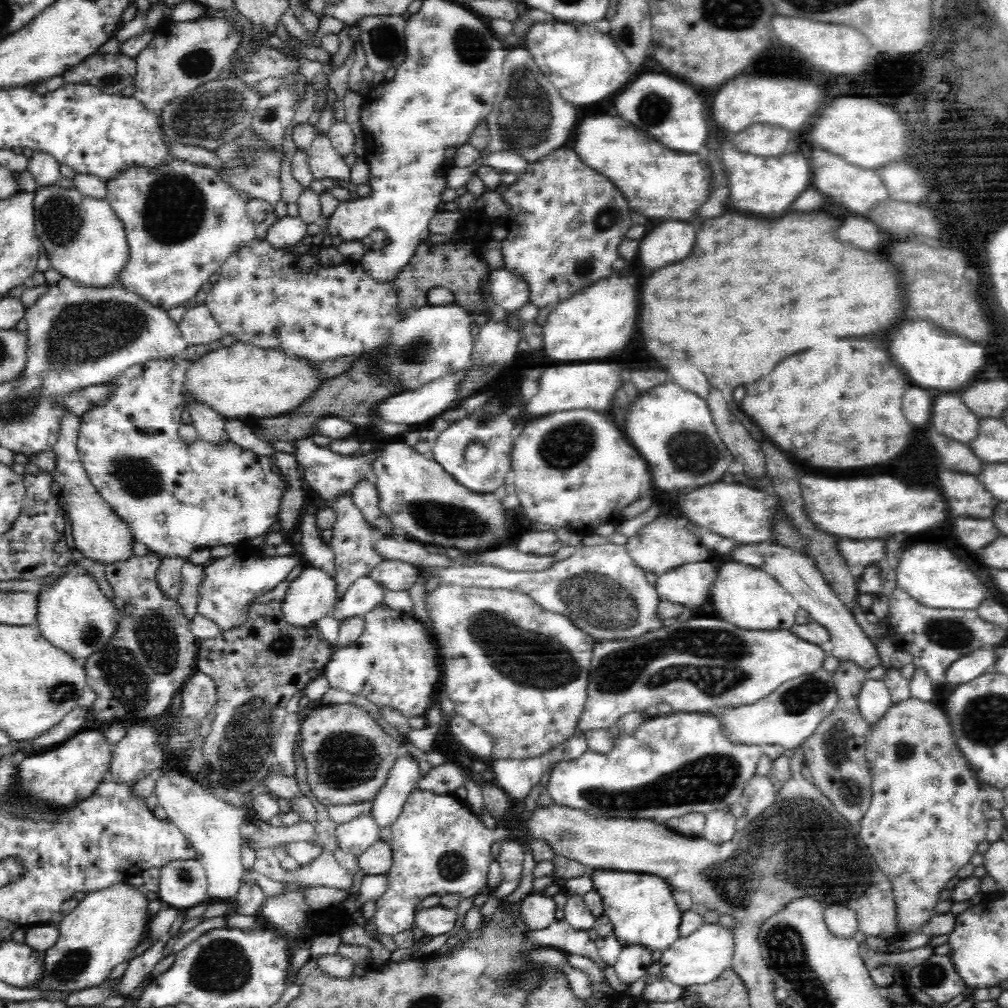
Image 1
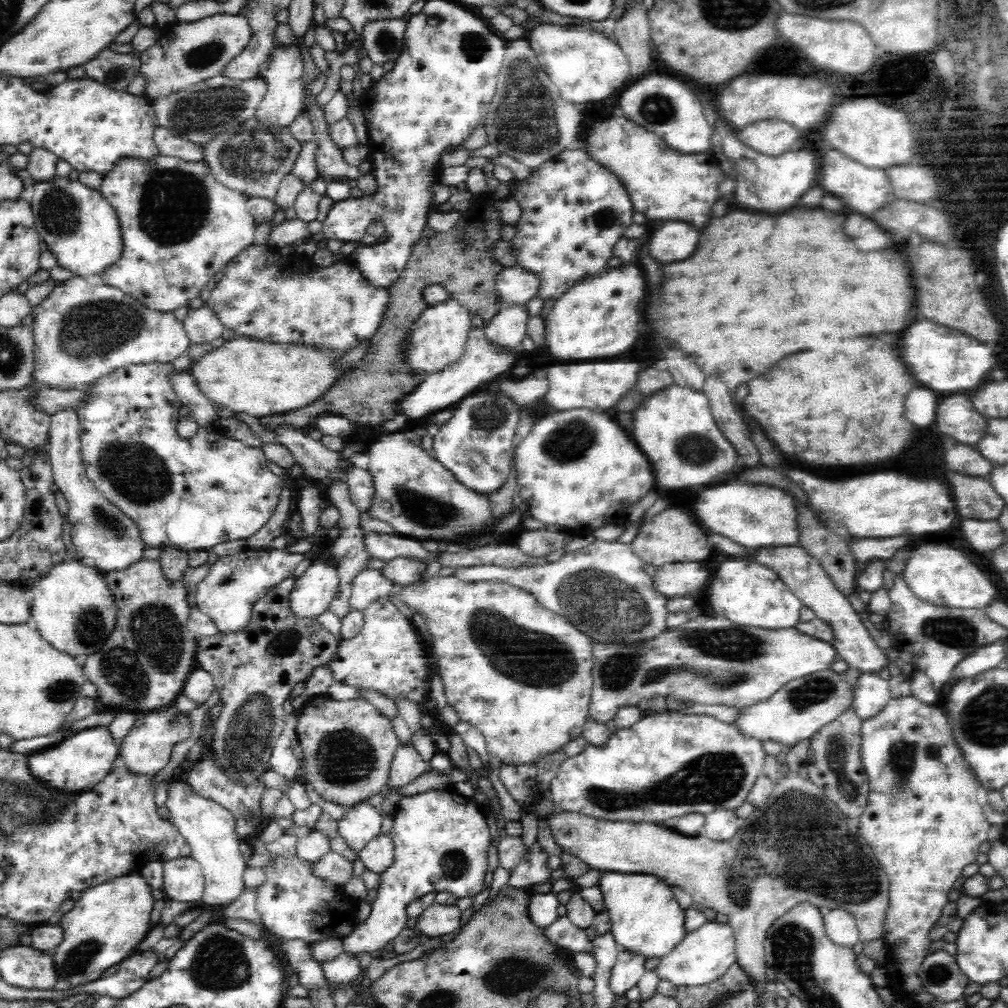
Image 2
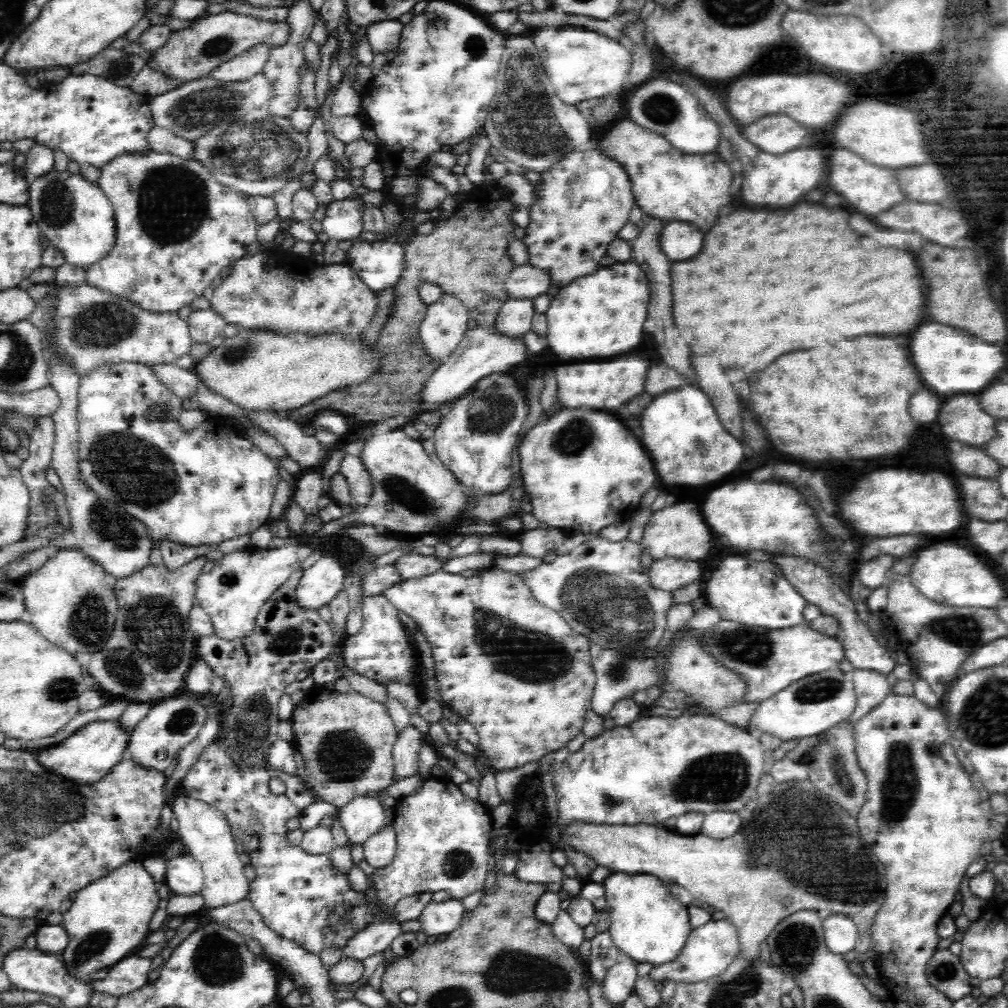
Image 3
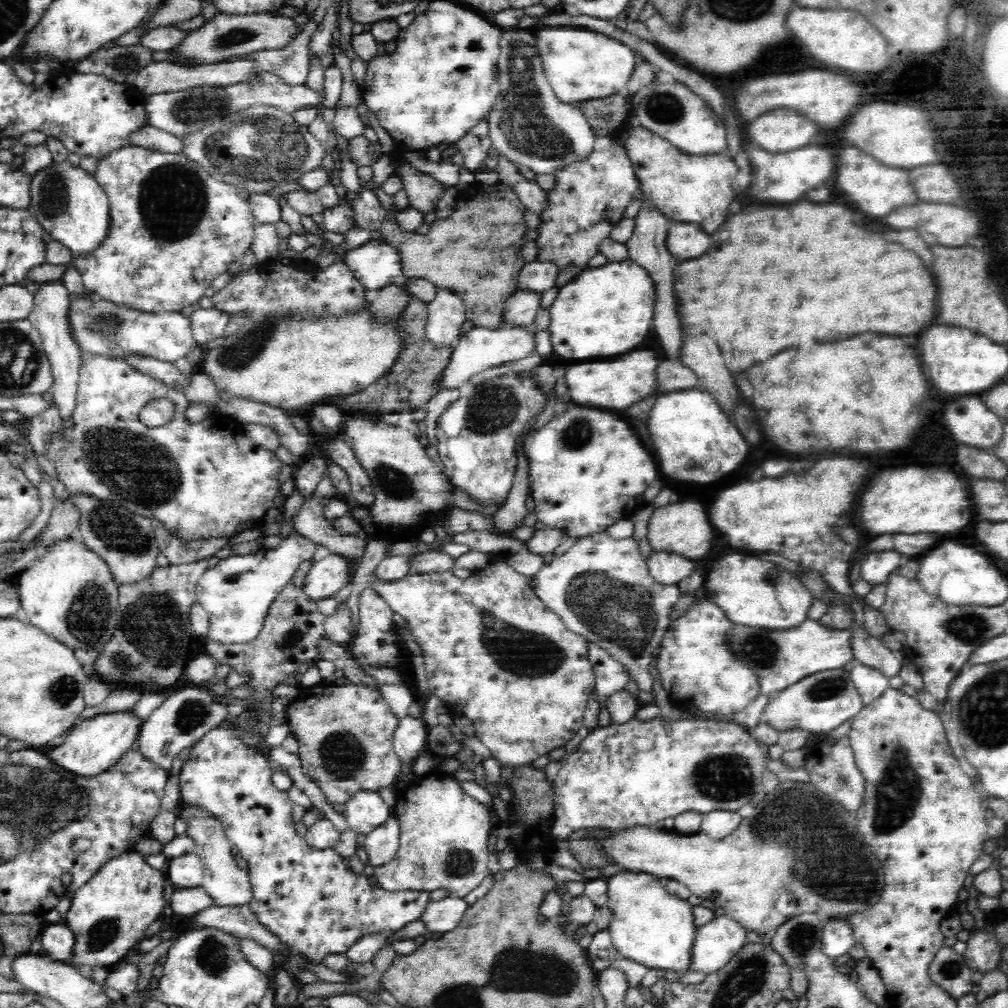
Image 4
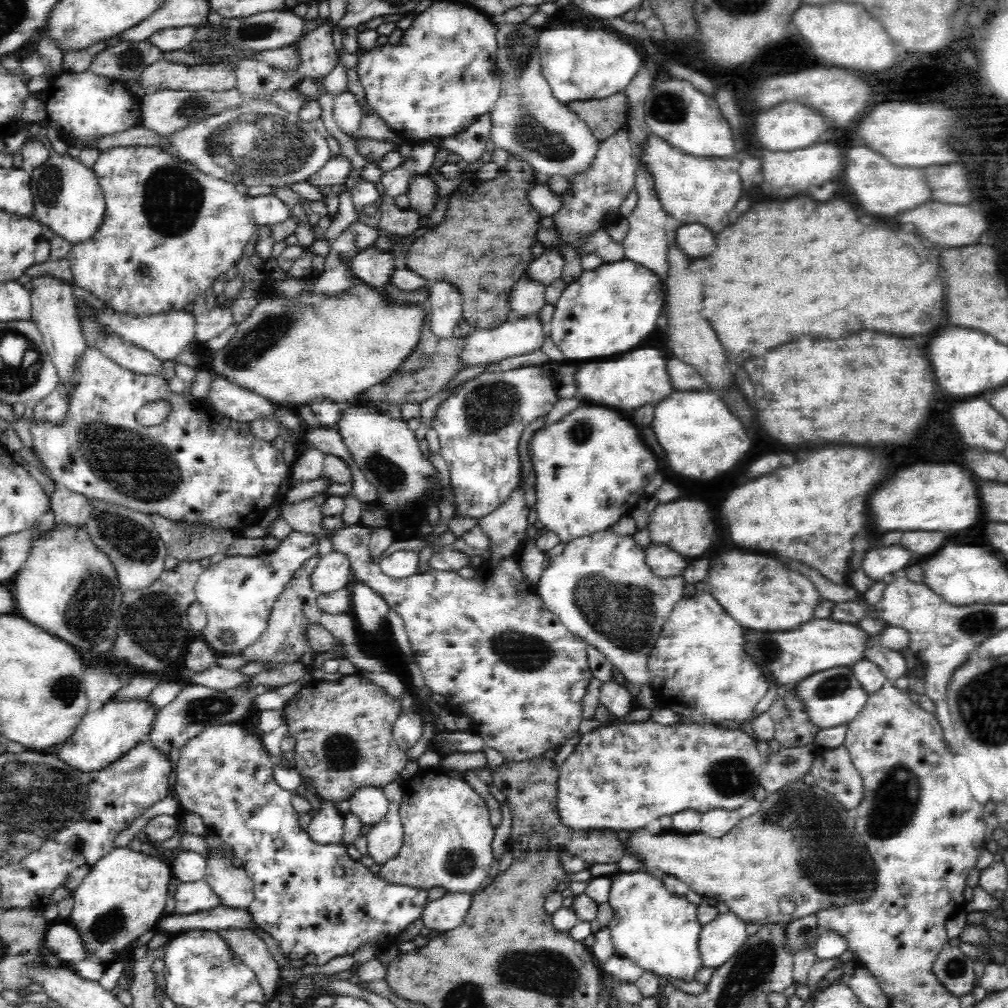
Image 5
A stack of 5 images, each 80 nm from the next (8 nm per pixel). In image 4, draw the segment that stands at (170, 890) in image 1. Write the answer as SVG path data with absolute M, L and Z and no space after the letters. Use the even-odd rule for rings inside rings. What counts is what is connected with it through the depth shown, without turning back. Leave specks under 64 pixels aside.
M191 851L168 861L166 878L172 882L175 889L200 887L203 869L200 857Z

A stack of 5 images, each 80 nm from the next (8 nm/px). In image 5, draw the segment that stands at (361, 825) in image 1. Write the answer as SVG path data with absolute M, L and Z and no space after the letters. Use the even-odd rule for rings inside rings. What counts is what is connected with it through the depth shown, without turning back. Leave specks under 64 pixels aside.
M364 787L349 798L349 811L358 817L362 826L378 824L386 816L389 802L381 788Z

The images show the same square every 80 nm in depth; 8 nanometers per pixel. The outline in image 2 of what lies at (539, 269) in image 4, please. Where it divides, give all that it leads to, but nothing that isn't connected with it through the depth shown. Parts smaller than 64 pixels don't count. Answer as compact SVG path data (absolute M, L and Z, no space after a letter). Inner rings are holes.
M522 267L503 268L496 278L498 296L502 304L525 306L531 298L537 296L541 279L537 273Z

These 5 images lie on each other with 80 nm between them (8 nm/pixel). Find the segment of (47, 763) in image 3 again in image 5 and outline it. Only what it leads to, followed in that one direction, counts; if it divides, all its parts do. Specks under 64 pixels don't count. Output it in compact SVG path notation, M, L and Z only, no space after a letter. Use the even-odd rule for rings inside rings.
M142 700L108 701L106 704L93 706L86 711L80 724L78 724L78 728L74 728L72 736L66 739L58 750L53 752L58 752L56 757L62 760L64 764L68 764L70 767L80 770L80 772L98 772L100 769L112 764L115 760L122 758L131 748L146 743L148 741L146 734L150 732L152 722L154 722L154 710L150 710L146 706L146 702L142 702Z

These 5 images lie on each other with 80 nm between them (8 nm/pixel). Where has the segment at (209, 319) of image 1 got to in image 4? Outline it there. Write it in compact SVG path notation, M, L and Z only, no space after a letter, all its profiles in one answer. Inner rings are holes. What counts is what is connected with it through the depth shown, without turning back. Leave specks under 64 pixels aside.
M196 303L189 316L190 330L198 345L206 346L210 340L221 340L229 318L216 307L204 309Z

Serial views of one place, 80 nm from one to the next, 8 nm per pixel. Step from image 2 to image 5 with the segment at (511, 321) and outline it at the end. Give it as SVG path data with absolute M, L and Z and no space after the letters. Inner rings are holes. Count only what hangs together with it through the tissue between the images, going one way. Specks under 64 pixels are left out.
M524 275L517 280L509 294L510 317L536 315L544 304L544 286Z

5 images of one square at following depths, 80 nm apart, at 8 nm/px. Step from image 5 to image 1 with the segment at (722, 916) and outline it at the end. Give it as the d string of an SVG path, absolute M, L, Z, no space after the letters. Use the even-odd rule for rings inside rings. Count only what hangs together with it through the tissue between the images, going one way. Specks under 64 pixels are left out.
M720 923L706 924L691 932L688 936L678 937L670 944L660 960L661 974L678 986L686 987L692 984L708 984L716 980L724 969L730 967L734 952L734 937Z

